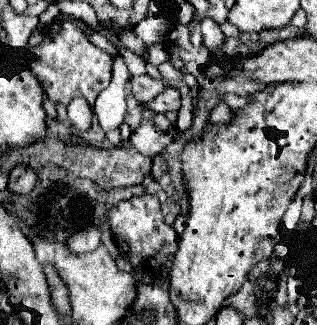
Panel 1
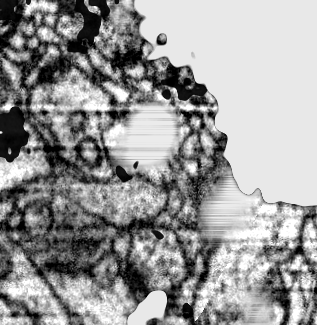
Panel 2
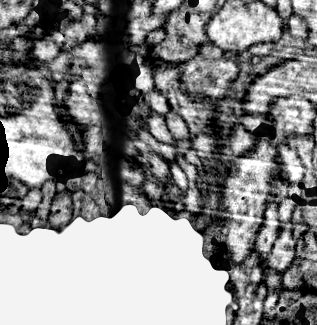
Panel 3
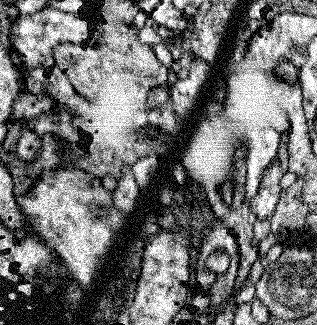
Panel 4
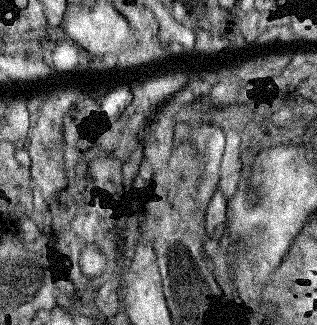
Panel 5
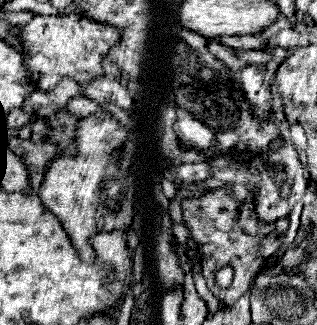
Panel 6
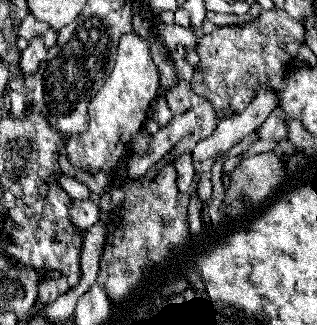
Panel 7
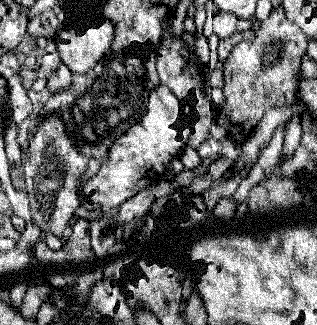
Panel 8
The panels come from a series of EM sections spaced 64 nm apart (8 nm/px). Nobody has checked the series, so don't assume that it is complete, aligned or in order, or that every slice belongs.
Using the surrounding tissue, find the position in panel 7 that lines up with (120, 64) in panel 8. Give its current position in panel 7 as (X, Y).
(93, 24)

